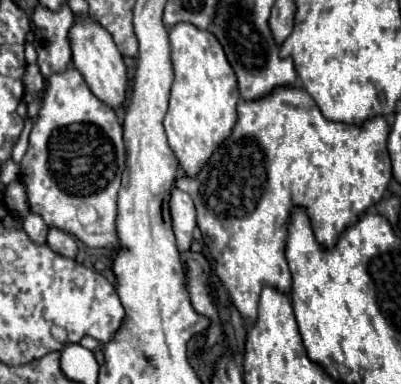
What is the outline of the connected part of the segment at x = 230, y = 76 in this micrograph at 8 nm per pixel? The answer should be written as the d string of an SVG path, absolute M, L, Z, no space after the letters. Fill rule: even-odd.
M179 23L169 29L169 41L175 81L163 123L169 147L179 159L179 165L189 177L195 177L209 161L211 153L231 135L237 121L237 77L213 33L201 31L191 23Z

